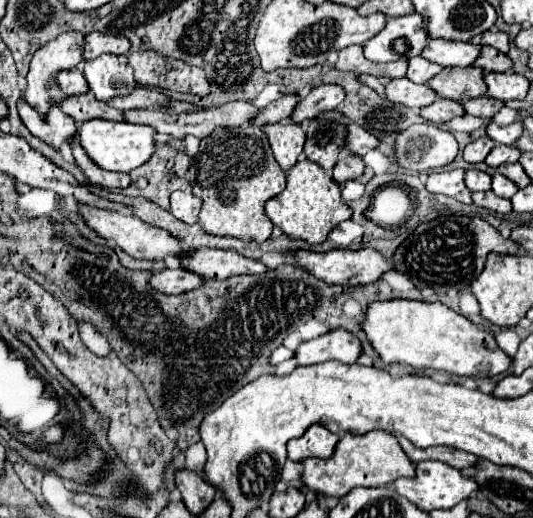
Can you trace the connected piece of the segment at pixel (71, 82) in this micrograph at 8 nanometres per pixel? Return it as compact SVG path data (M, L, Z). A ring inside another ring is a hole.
M76 67L68 69L68 71L60 71L56 75L56 83L66 95L82 95L88 91L88 83L86 83L82 71Z

